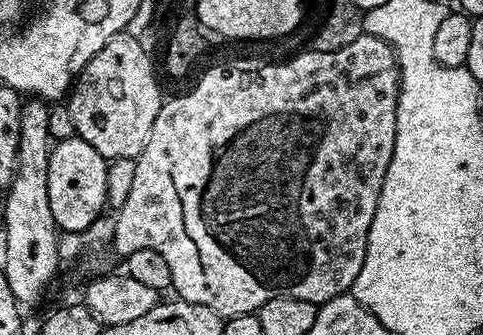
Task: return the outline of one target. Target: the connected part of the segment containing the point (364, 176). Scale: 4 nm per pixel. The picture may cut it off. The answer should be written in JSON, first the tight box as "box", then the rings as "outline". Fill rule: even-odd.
{"box":[111,32,401,319],"outline":[[[367,32],[339,51],[308,52],[290,61],[281,61],[278,65],[261,65],[254,73],[249,69],[236,69],[233,65],[213,65],[198,79],[197,86],[190,93],[173,97],[170,101],[168,98],[162,104],[159,115],[155,115],[151,135],[147,135],[147,143],[135,159],[137,165],[127,201],[115,213],[111,249],[122,258],[131,255],[131,251],[139,251],[139,247],[159,251],[159,255],[167,259],[167,267],[171,267],[172,292],[177,292],[174,294],[182,301],[211,307],[225,319],[244,313],[256,314],[267,299],[276,297],[303,299],[320,307],[352,290],[355,275],[359,275],[359,267],[363,267],[363,259],[367,255],[371,223],[375,219],[387,167],[395,151],[401,68],[389,42],[382,37],[372,37]]]}

